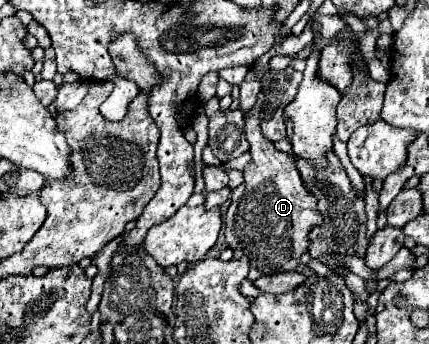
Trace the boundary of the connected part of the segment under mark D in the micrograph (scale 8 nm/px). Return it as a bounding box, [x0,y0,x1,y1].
[224,92,324,276]

